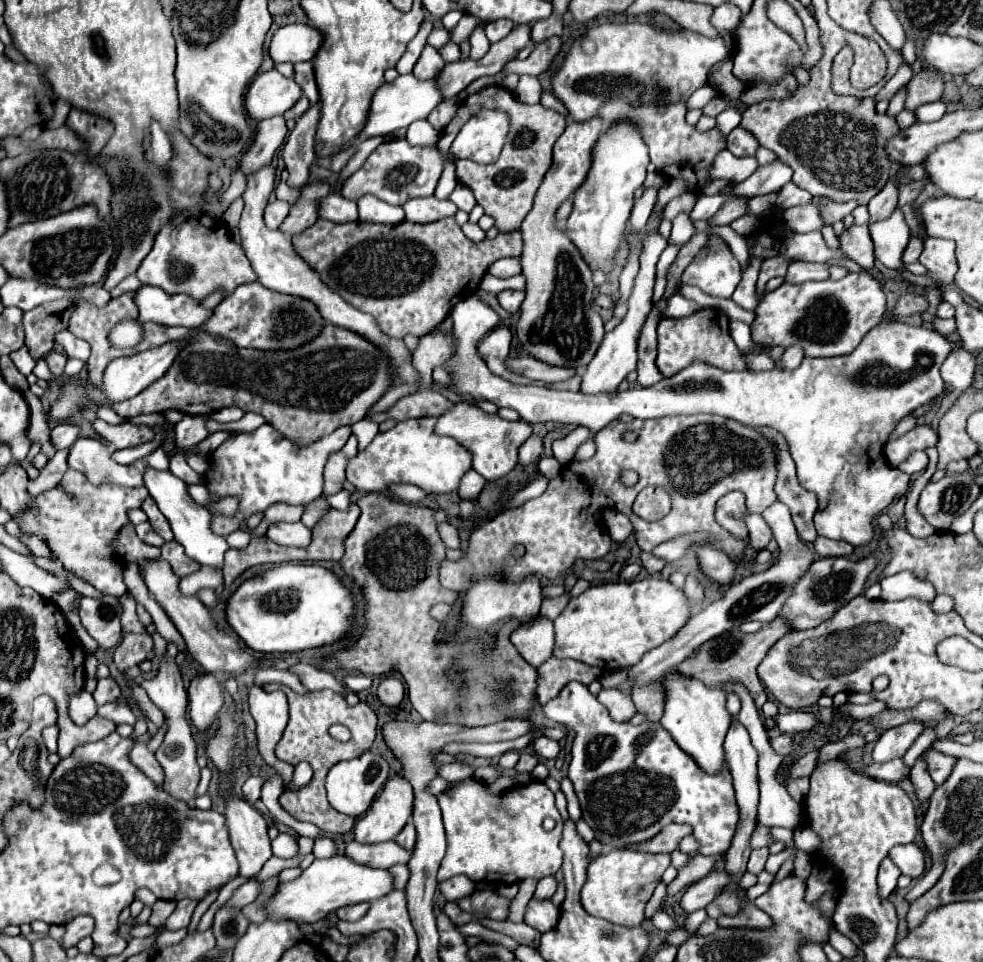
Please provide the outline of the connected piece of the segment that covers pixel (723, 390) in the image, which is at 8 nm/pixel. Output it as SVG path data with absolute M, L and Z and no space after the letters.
M473 294L467 300L459 302L453 312L453 332L457 338L457 352L445 364L445 370L451 376L451 384L459 392L473 396L475 400L495 402L497 406L513 408L519 412L521 420L535 422L561 422L573 426L585 426L591 432L601 430L611 420L621 414L631 414L635 418L661 418L667 414L719 414L731 420L743 422L743 426L769 426L779 430L791 450L791 456L797 464L799 482L813 490L819 496L819 508L815 512L815 528L821 536L831 540L843 540L853 546L869 544L875 536L873 520L887 508L895 498L903 496L909 484L909 474L889 468L883 458L883 444L893 432L895 424L915 408L927 404L933 396L943 392L943 380L939 380L939 368L943 360L951 354L951 342L939 336L935 330L923 326L909 326L903 322L883 322L871 330L863 342L847 356L839 358L805 358L795 370L771 370L771 372L723 372L705 362L695 362L675 376L661 380L659 384L648 387L629 388L627 379L619 385L617 392L607 394L583 394L583 392L559 392L543 386L515 386L499 376L493 376L487 364L477 356L477 342L489 334L499 324L499 314L479 296Z

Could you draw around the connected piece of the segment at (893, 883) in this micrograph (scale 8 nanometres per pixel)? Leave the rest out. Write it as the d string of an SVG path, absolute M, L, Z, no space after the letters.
M885 858L881 862L881 866L879 866L879 876L877 876L877 884L879 884L881 898L891 896L891 892L897 888L897 878L899 876L901 876L899 868L889 858Z

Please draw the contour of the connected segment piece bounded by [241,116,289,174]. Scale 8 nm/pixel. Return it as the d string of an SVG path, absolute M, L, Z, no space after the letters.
M273 116L267 120L261 120L255 130L255 138L247 152L241 158L241 170L245 174L259 170L261 166L269 164L275 156L275 152L283 146L287 138L287 124L283 116Z

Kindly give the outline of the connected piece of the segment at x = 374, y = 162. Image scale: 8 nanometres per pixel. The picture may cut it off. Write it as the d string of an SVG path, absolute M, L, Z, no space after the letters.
M407 140L383 142L371 152L365 164L351 178L347 178L341 194L347 200L355 202L365 194L373 194L387 204L397 204L397 206L401 206L411 198L433 196L437 180L443 172L443 162L447 162L447 158L437 148L411 146Z

